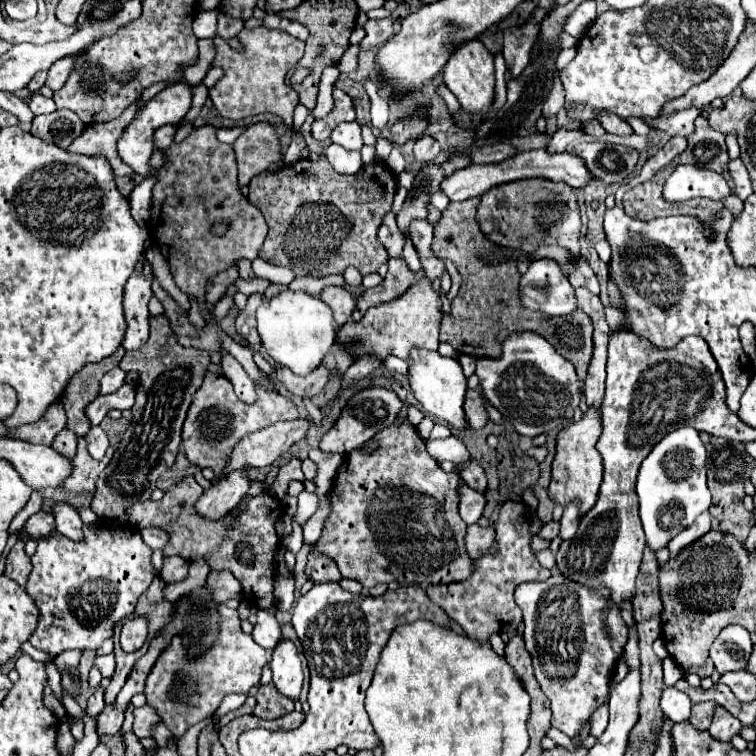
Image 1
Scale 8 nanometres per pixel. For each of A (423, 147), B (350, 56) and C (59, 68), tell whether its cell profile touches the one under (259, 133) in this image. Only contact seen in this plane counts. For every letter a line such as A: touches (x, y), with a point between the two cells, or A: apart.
A: apart
B: apart
C: apart

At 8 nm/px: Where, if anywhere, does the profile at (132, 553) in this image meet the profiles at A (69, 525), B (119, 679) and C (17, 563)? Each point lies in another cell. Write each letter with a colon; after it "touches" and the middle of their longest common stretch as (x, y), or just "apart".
A: touches (71, 539)
B: touches (114, 628)
C: touches (30, 571)

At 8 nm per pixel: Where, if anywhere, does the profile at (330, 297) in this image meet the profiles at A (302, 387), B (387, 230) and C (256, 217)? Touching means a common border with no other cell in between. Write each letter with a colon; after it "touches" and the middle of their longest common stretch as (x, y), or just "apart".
A: apart
B: apart
C: apart

